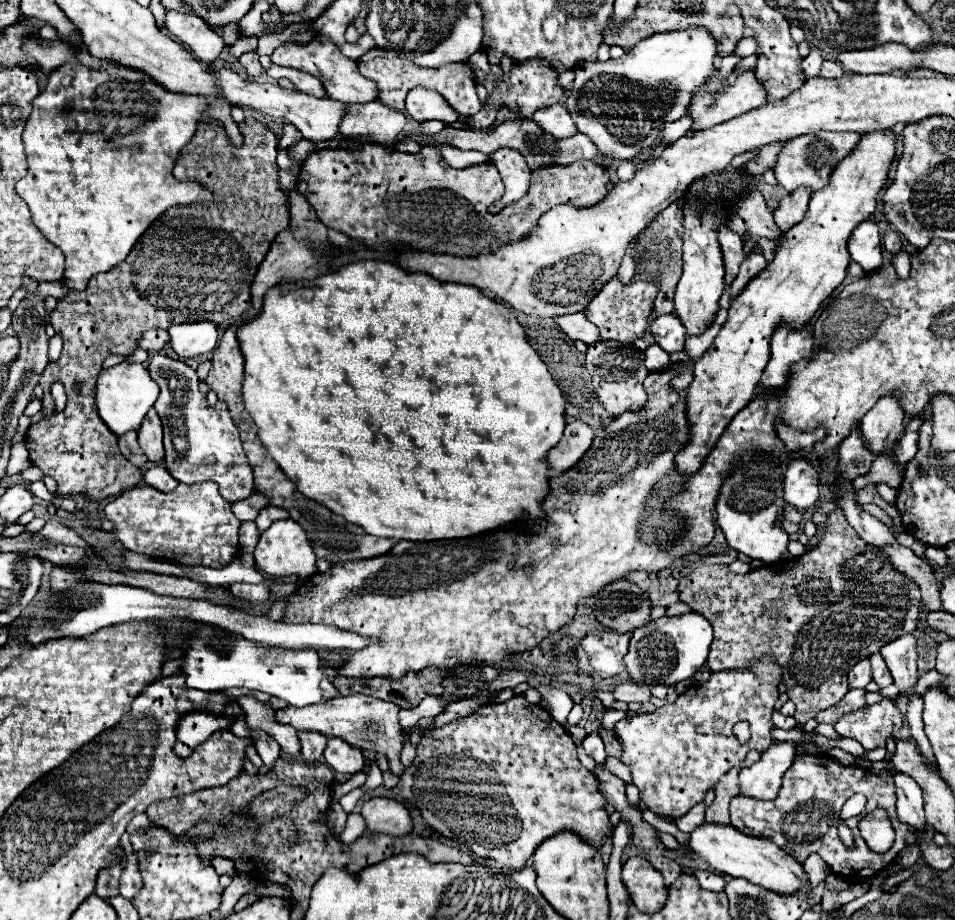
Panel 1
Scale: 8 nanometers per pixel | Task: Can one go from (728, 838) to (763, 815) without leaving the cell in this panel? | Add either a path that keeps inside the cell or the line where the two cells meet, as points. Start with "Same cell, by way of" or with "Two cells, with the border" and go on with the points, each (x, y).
Two cells, with the border (730, 825), (744, 835), (754, 836), (758, 839), (769, 839), (772, 843), (779, 846), (781, 850), (787, 852), (788, 855), (793, 856), (795, 860)

